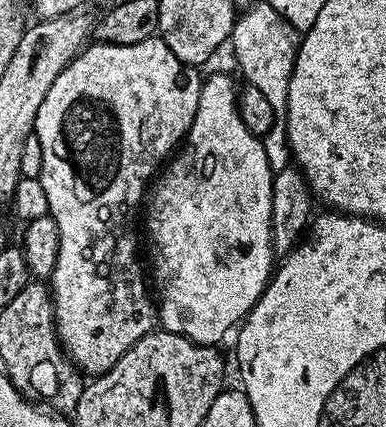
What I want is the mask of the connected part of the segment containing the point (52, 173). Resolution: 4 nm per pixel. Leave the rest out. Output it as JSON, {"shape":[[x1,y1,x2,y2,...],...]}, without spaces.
{"shape":[[157,36,131,46,98,42,87,45,66,65,64,72,56,76,52,88,48,88,48,96,44,96,44,104,40,104,40,112,36,116,33,132,39,138,42,149,40,177,44,184,44,193,48,195,49,215,56,220,56,228,60,228,60,256,56,256,56,268,48,279,50,293,54,300,54,326,58,329,58,341,61,342,63,351,83,375,97,376,108,372,118,363,120,356,124,356,124,352,128,352,128,348,132,348,136,340,140,340,155,329,159,321,155,299,151,291,150,294,146,291,147,275,146,278,142,275,142,266,138,263,138,238,134,235,138,226,134,221,137,218,139,221,140,207,143,205,148,183,159,173,163,163,175,153,176,147,190,130,192,120,196,116,196,104,200,104,200,92,204,81,203,75,198,74,201,73,195,67,176,60,172,48,168,48,168,44,164,44]]}

